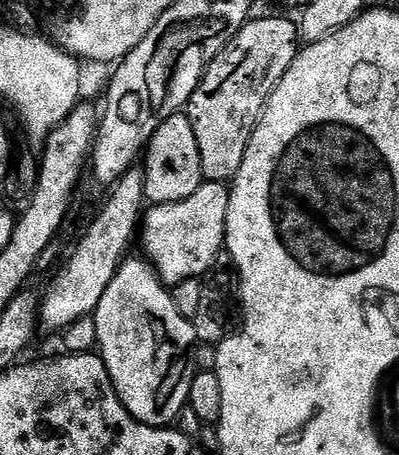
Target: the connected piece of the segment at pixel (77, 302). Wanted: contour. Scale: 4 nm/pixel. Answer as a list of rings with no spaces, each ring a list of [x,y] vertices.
[[[142,167],[129,169],[108,192],[111,193],[108,194],[99,217],[88,226],[87,233],[75,253],[62,261],[63,269],[60,270],[59,277],[52,282],[47,297],[42,297],[39,309],[40,325],[55,334],[62,333],[63,329],[73,322],[94,313],[105,295],[105,290],[109,290],[109,282],[113,282],[117,270],[124,260],[128,259],[127,247],[130,246],[131,239],[134,236],[136,239],[140,231],[145,205],[148,203]]]

